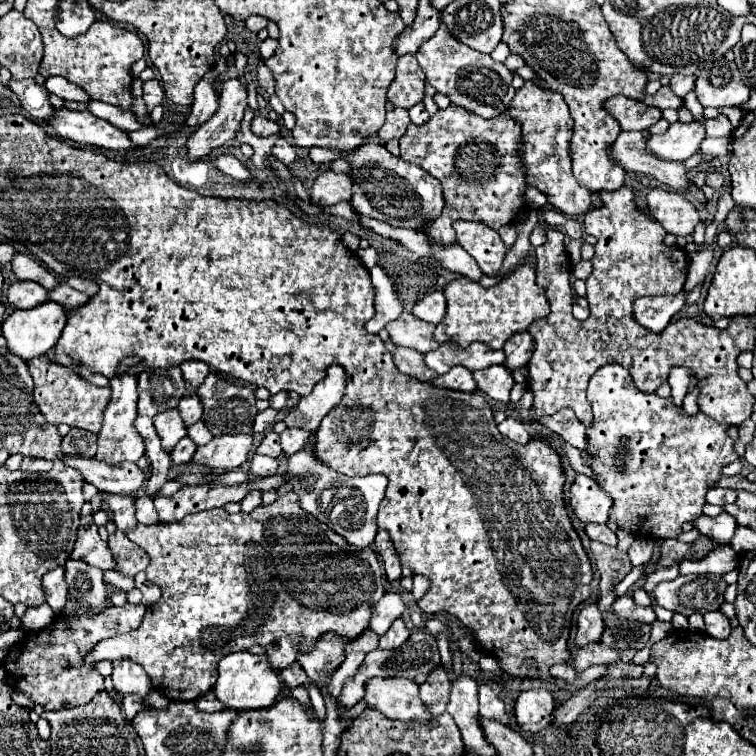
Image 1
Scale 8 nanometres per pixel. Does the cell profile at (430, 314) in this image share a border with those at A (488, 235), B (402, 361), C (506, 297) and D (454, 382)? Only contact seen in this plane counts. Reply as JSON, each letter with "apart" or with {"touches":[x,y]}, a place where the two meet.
{"A":"apart","B":"apart","C":{"touches":[445,308]},"D":"apart"}

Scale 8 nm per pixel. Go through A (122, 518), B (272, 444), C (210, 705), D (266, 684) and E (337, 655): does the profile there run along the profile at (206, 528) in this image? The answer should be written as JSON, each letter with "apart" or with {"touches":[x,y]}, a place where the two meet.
{"A":{"touches":[132,529]},"B":"apart","C":{"touches":[202,694]},"D":{"touches":[219,663]},"E":{"touches":[320,637]}}

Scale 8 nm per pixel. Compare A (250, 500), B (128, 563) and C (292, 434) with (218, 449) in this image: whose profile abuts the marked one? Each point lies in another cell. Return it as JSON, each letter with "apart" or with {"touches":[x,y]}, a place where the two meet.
{"A":"apart","B":"apart","C":"apart"}

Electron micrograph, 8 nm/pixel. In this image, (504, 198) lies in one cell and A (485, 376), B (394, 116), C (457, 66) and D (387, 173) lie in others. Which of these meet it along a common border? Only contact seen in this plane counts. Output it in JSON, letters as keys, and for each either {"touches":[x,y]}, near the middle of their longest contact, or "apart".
{"A":"apart","B":{"touches":[404,132]},"C":{"touches":[475,113]},"D":{"touches":[435,178]}}

